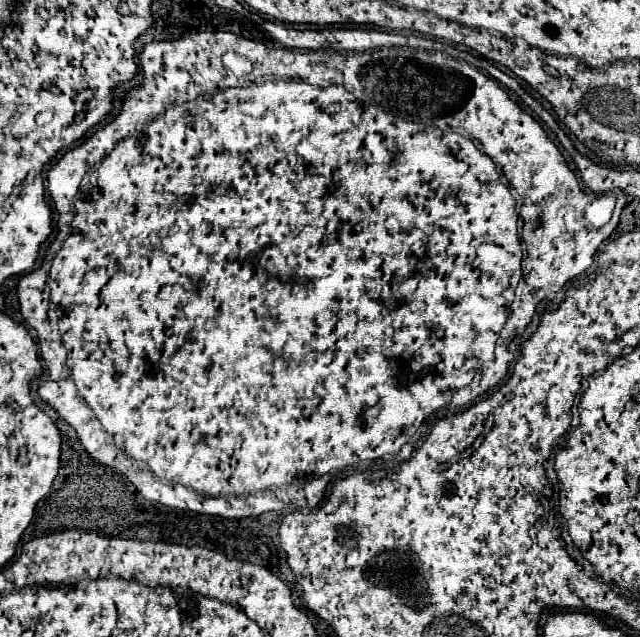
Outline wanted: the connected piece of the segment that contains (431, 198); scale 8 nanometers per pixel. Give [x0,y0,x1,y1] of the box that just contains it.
[16,32,624,518]

